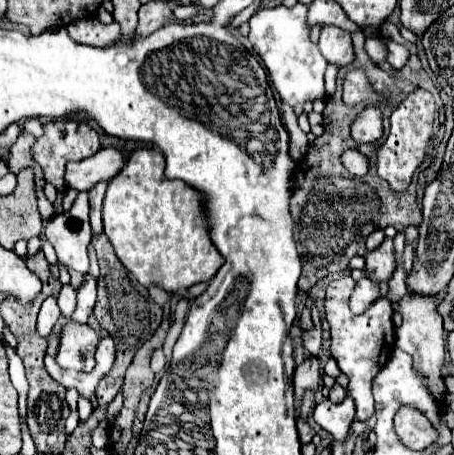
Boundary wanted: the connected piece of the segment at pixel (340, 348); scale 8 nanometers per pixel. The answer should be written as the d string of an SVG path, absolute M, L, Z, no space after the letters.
M338 277L326 287L324 309L326 319L332 331L332 357L336 359L340 371L350 379L348 393L356 403L356 419L366 421L370 413L374 413L374 397L372 397L372 379L386 365L394 349L394 323L392 323L392 305L388 299L378 299L368 311L362 315L352 315L348 307L348 295L354 289L352 277Z

